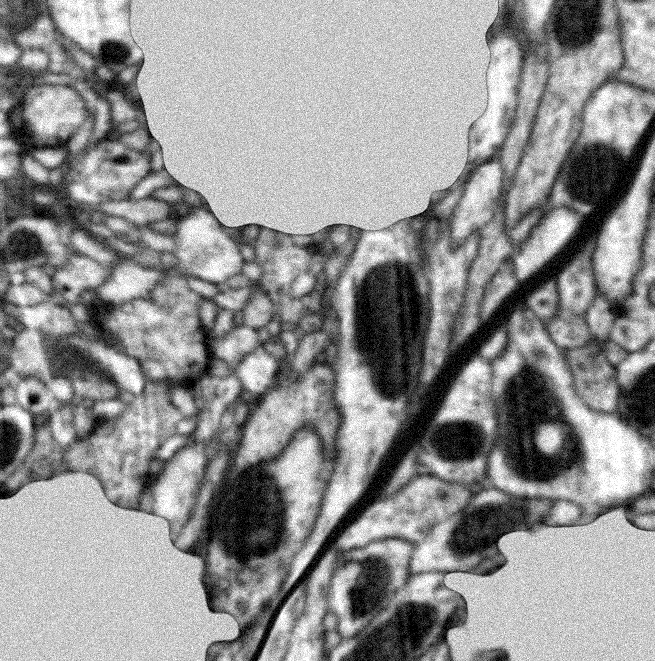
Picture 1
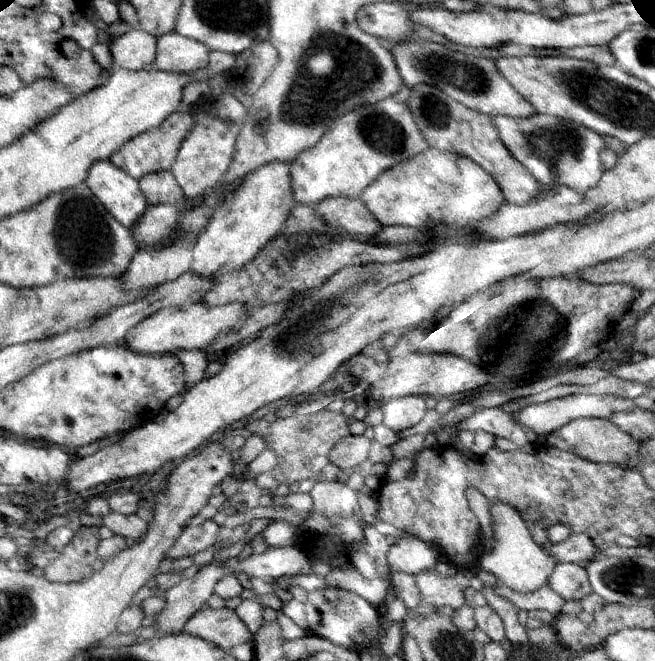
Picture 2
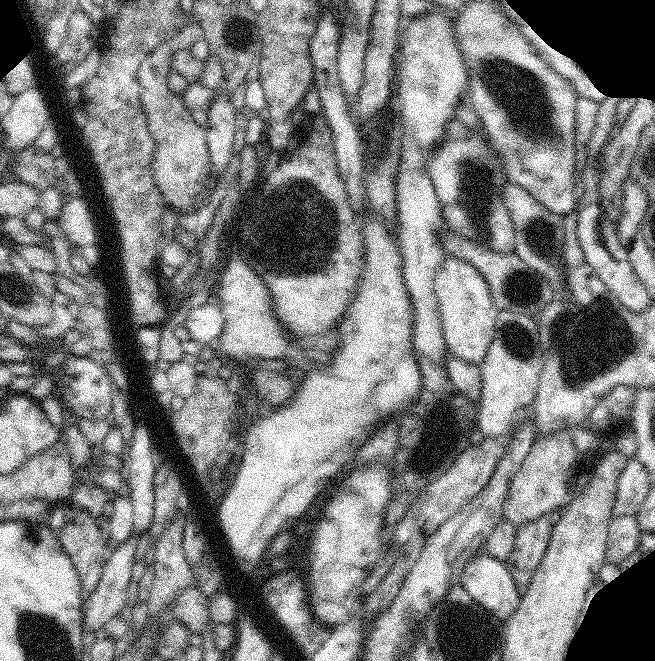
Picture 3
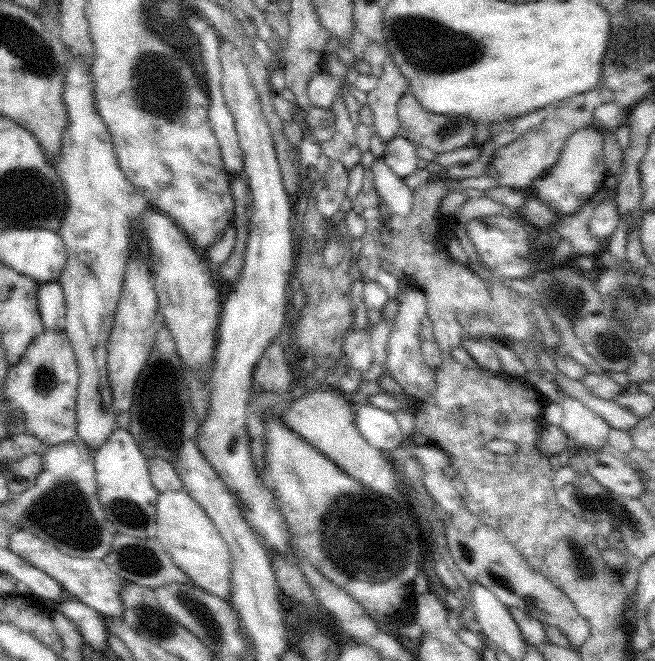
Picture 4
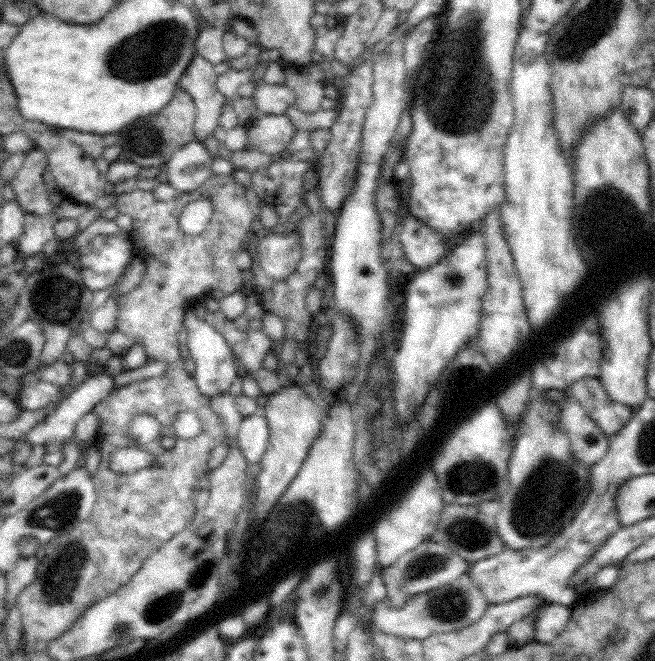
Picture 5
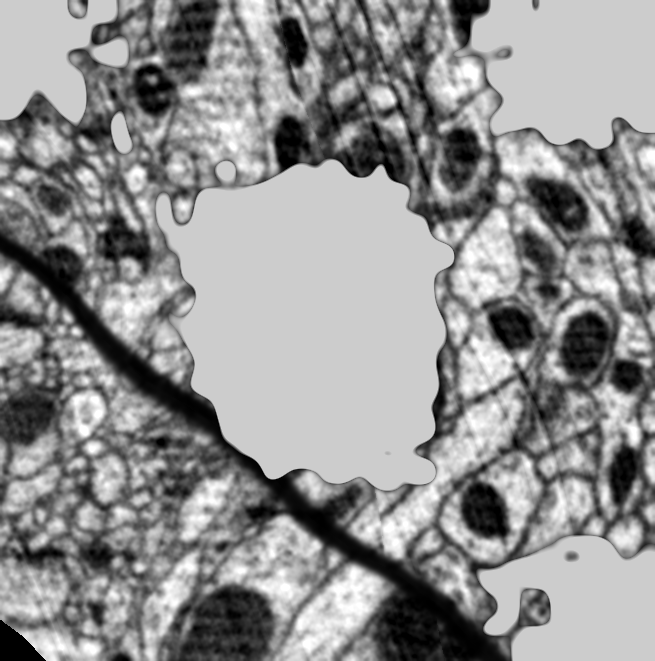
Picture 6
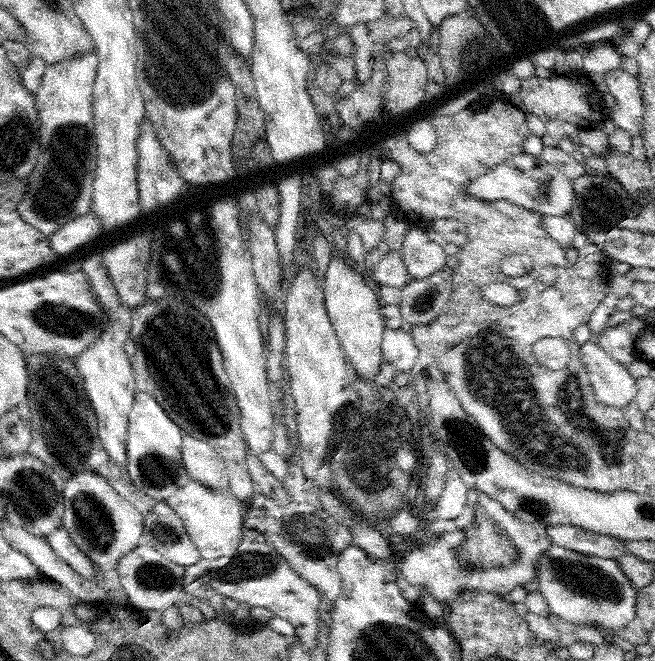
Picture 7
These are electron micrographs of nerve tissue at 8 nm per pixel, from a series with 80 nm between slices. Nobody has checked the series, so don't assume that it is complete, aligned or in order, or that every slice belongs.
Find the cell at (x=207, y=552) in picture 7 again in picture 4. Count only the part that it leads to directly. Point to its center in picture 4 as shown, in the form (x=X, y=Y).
(x=188, y=534)

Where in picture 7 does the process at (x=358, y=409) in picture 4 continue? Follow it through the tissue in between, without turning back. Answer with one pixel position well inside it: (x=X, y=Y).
(x=399, y=346)

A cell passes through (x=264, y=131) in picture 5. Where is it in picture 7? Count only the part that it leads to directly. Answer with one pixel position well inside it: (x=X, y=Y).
(x=406, y=78)

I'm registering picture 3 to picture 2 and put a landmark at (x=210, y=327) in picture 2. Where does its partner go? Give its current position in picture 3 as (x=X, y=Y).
(x=347, y=533)

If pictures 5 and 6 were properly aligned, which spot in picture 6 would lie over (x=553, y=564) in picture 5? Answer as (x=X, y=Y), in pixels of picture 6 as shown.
(x=626, y=316)

